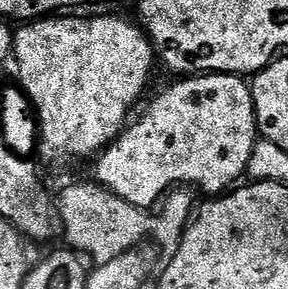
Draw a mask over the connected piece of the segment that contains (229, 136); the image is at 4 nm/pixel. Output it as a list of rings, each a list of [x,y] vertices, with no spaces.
[[[210,73],[176,81],[178,83],[163,88],[150,101],[149,108],[138,119],[136,116],[95,159],[96,182],[135,209],[149,209],[145,207],[159,202],[161,195],[168,196],[174,189],[184,187],[198,187],[209,197],[228,192],[238,182],[236,179],[246,174],[252,150],[259,140],[253,89],[242,76]]]

